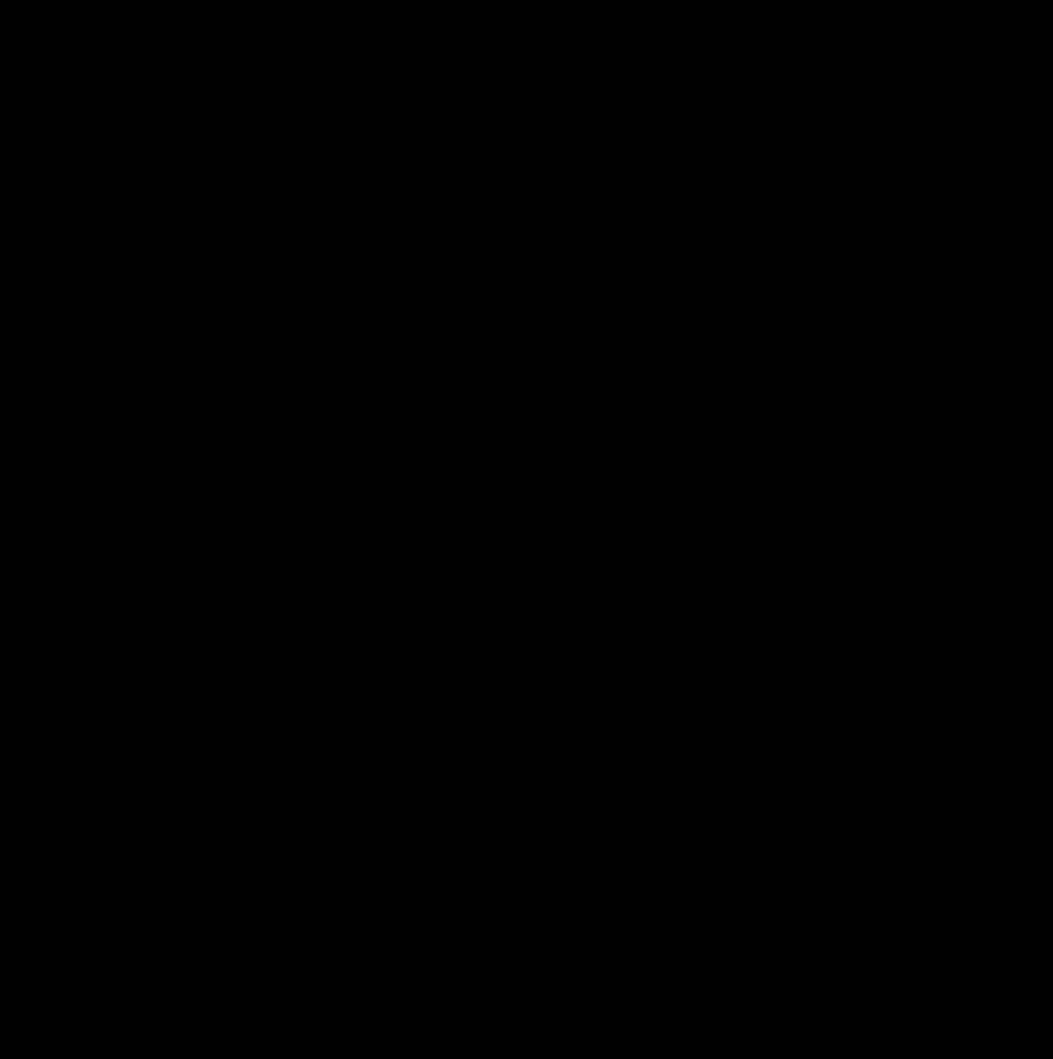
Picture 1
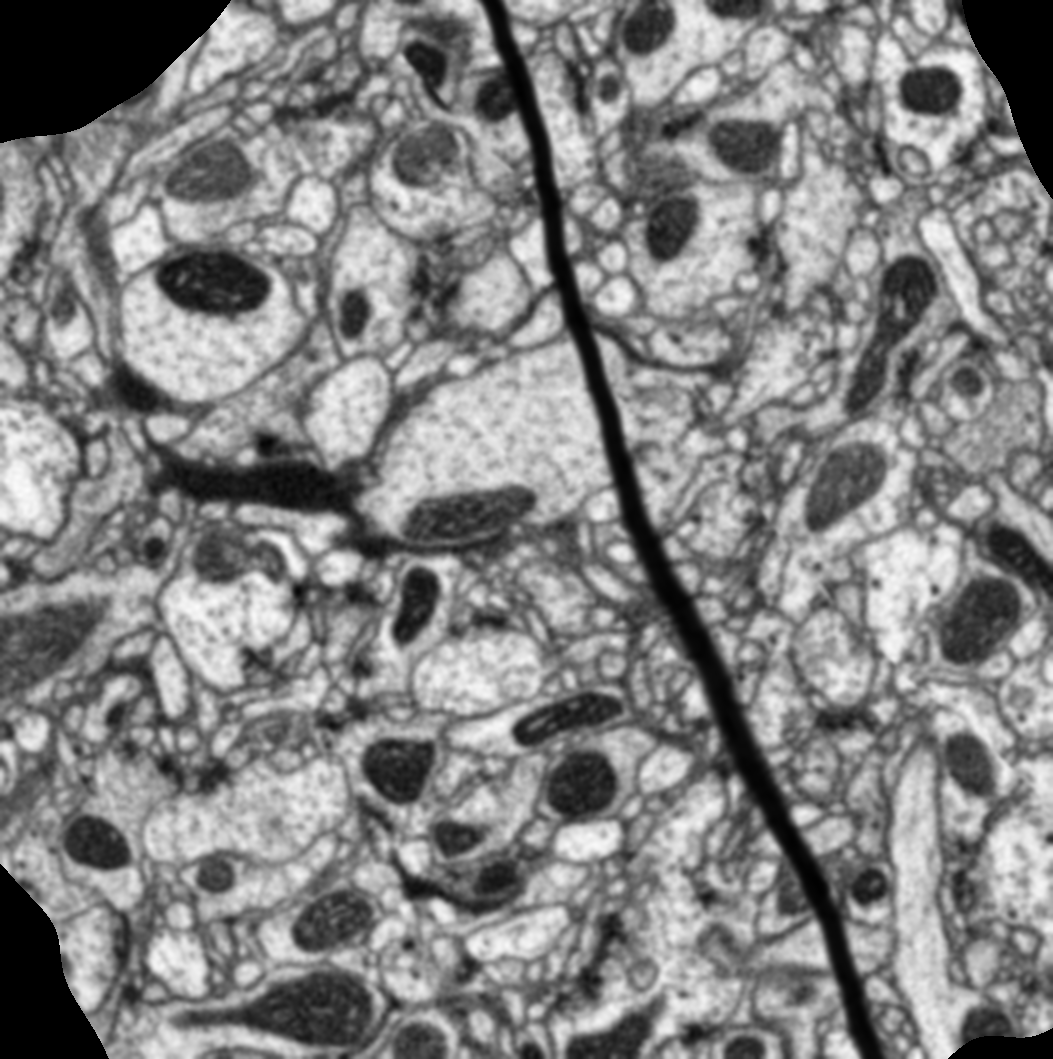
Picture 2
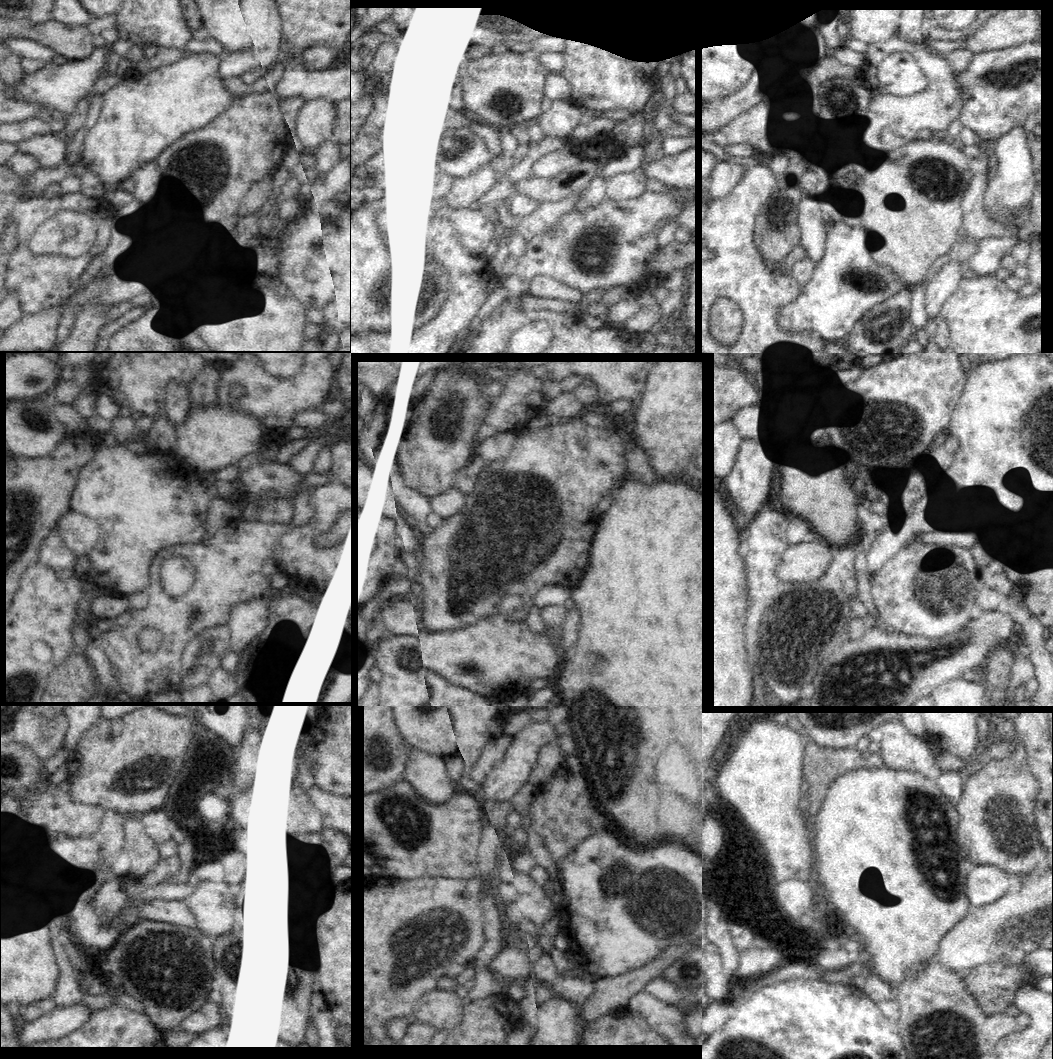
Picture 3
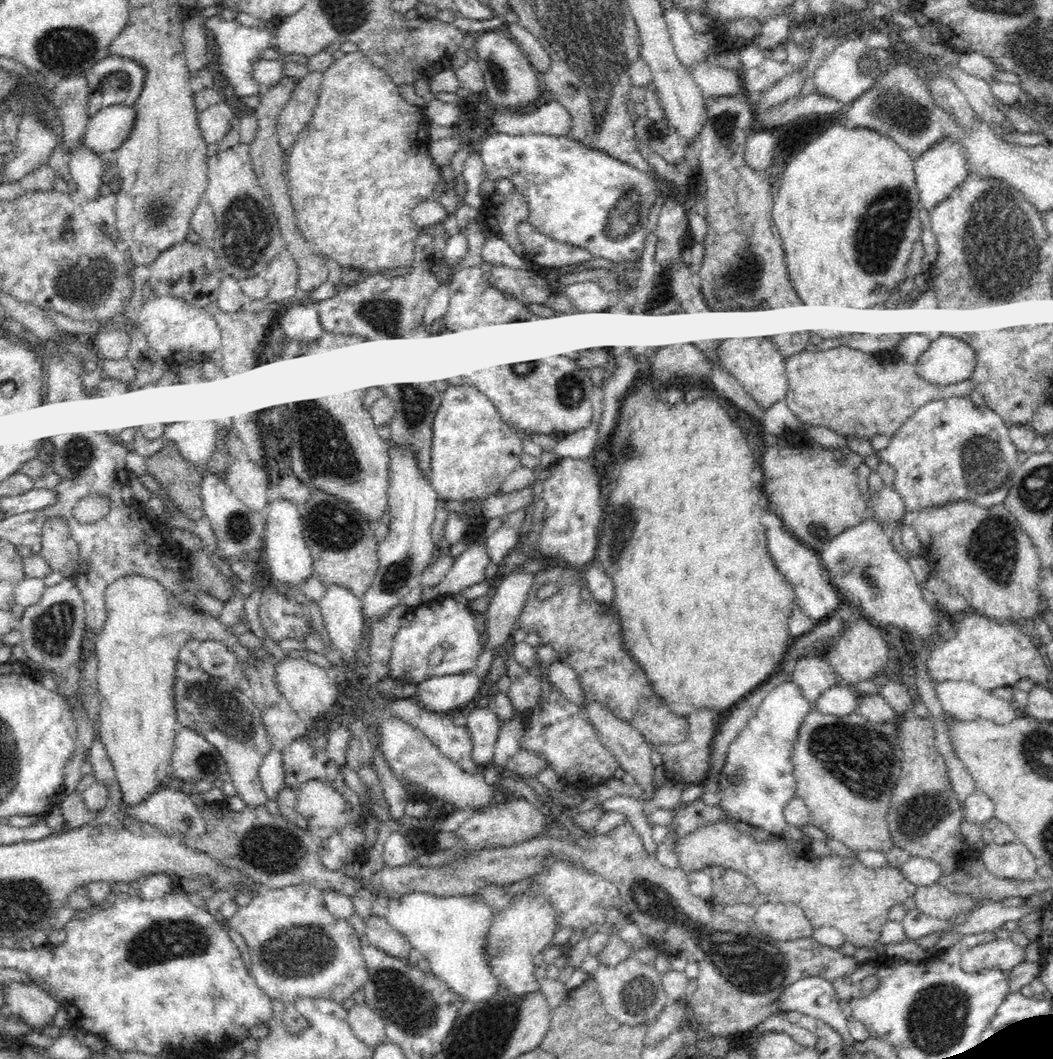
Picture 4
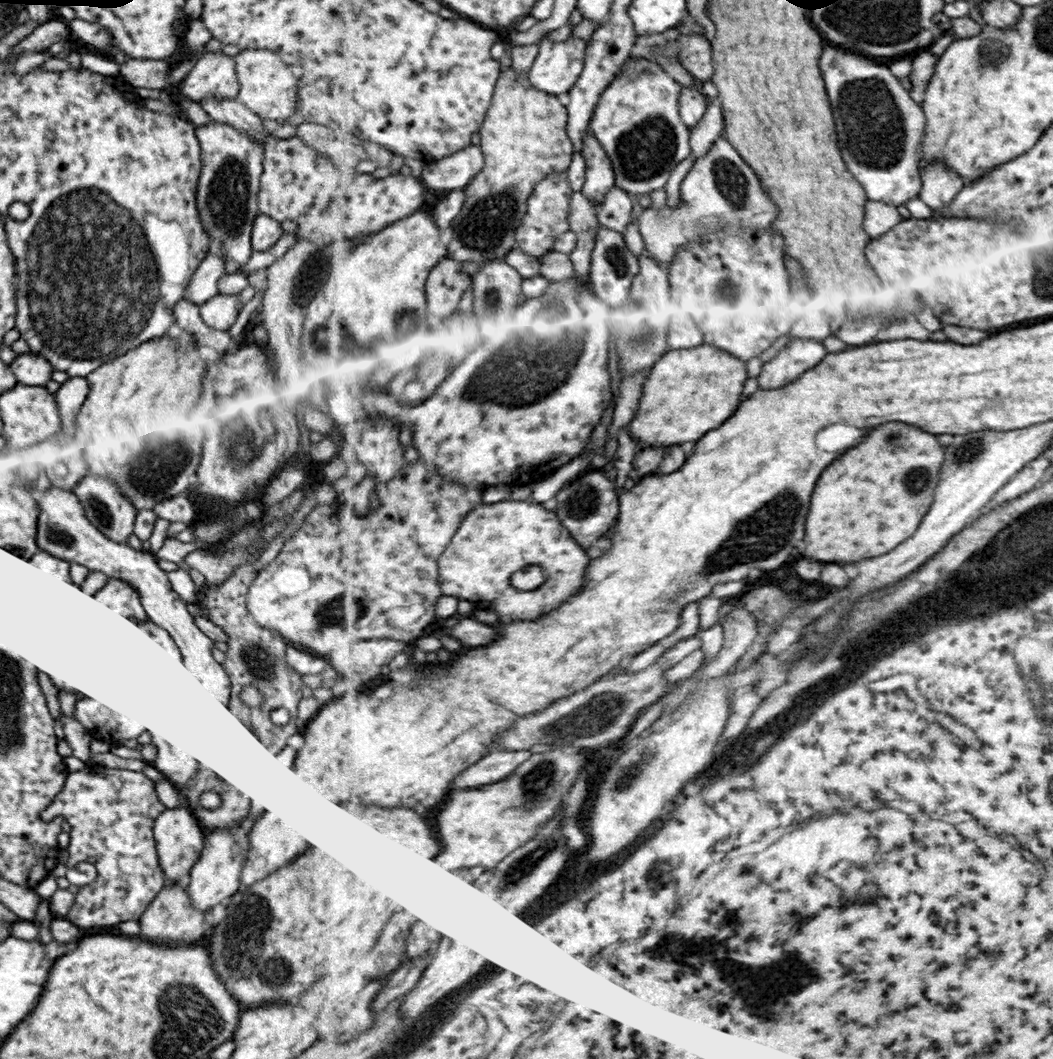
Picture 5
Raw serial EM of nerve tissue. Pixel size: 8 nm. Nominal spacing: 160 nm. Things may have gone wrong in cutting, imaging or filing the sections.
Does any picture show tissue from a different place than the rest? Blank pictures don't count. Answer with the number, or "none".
5

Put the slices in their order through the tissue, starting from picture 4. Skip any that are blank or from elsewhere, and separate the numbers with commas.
4, 2, 3

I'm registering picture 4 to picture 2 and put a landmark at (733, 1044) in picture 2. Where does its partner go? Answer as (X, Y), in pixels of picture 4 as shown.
(55, 614)

